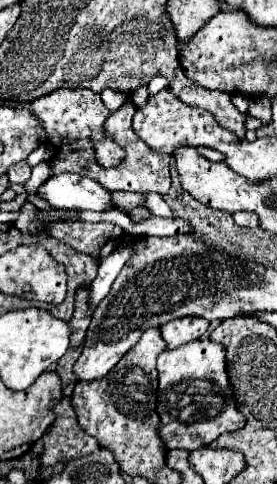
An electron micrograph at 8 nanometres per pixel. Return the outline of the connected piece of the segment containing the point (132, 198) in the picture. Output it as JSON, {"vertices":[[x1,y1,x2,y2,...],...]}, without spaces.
{"vertices":[[112,192,112,200,118,202,116,206,122,212,130,212,136,206,144,206,146,194,138,194,138,192]]}

